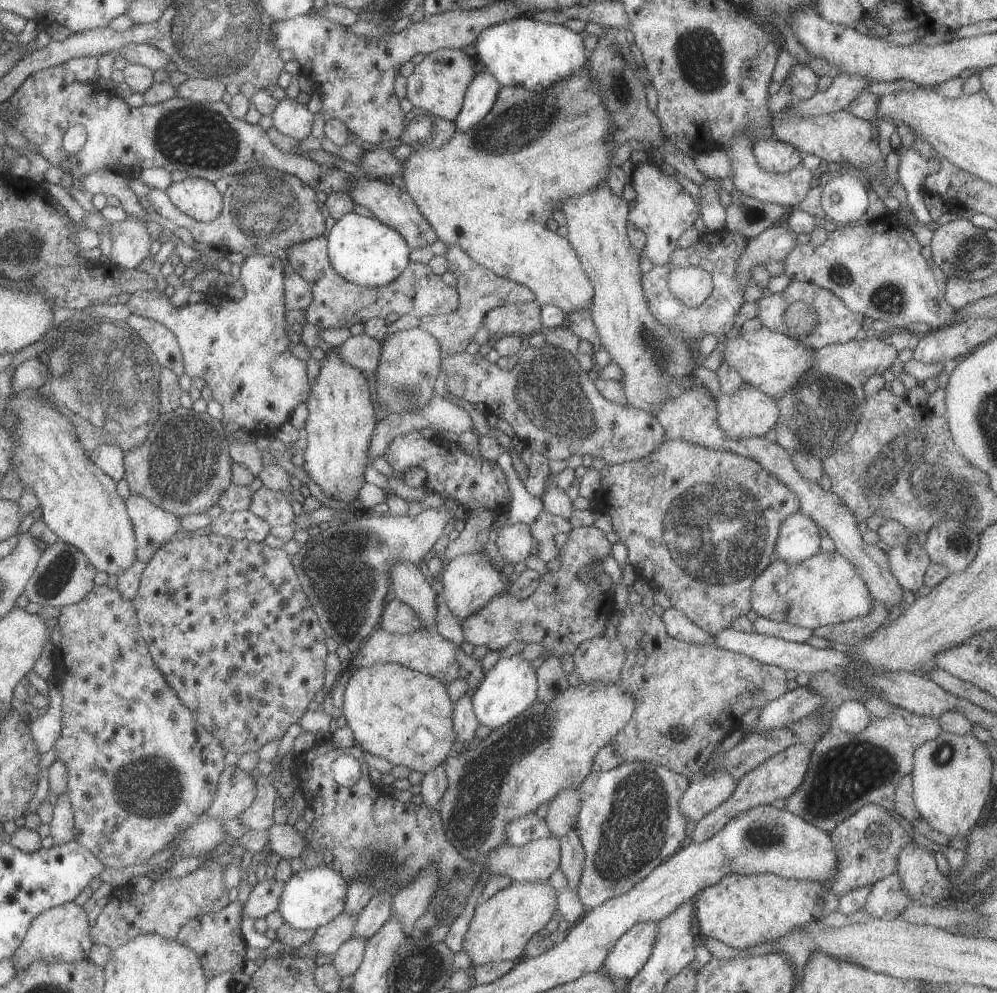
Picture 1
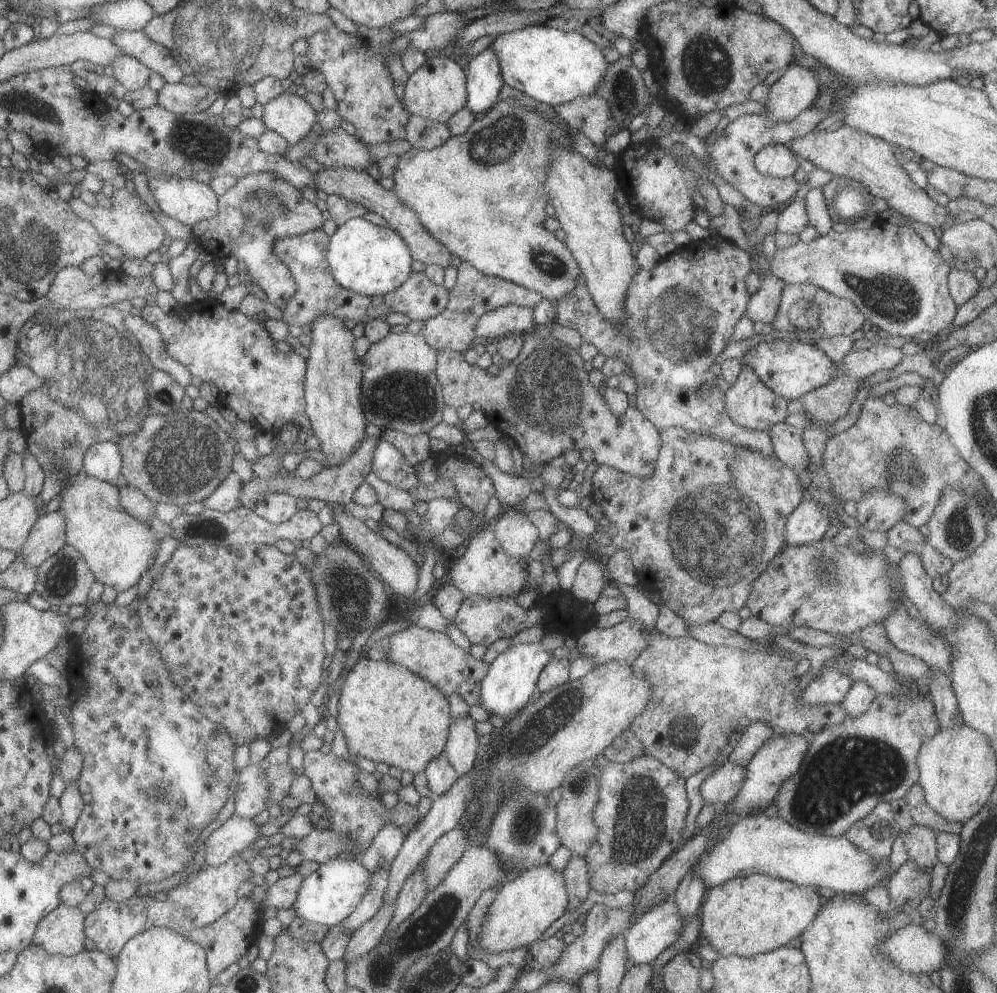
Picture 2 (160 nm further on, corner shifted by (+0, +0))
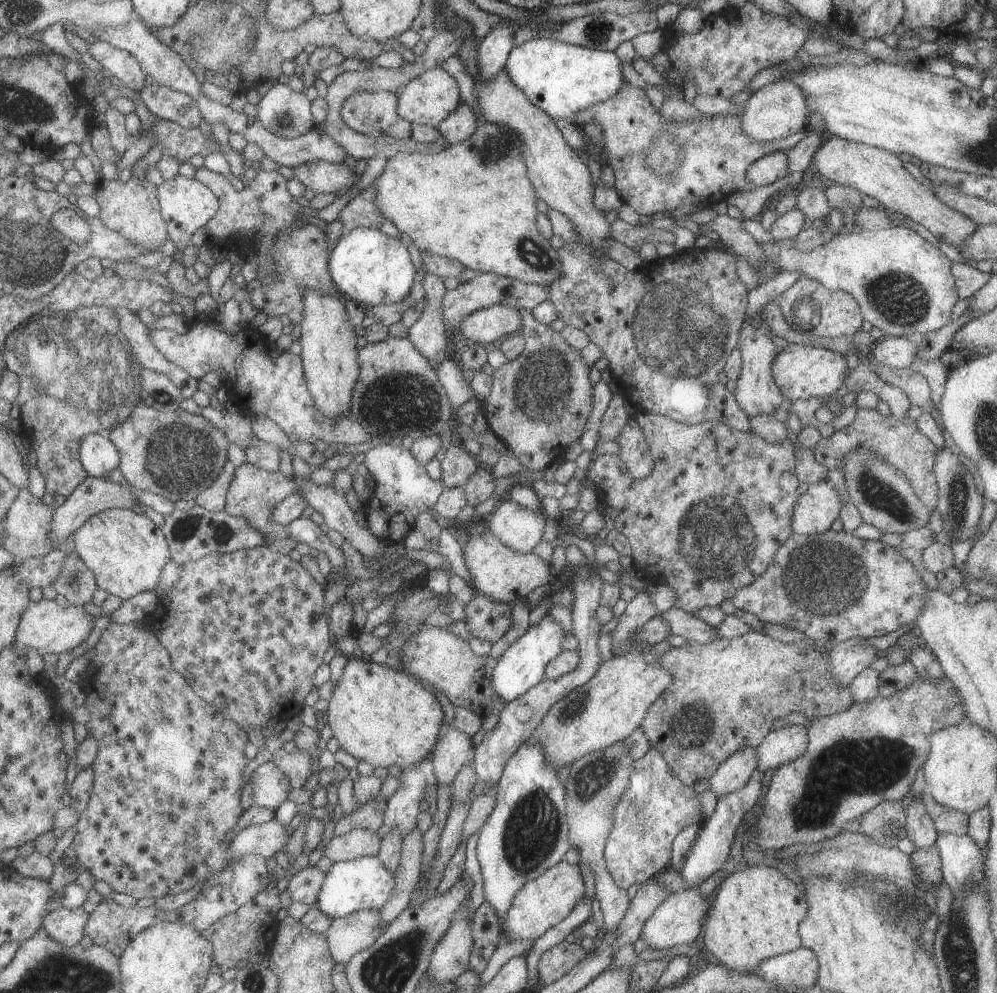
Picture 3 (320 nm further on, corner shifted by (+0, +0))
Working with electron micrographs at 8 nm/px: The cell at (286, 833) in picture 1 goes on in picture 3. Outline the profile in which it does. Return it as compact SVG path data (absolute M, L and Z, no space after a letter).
M354 829L346 834L324 840L325 855L334 863L358 857L373 857L381 849L381 836L368 829Z

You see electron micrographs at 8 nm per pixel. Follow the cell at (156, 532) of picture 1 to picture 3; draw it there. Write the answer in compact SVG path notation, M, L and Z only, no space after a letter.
M88 475L67 497L66 502L54 511L51 539L55 548L63 549L63 544L70 534L75 532L92 518L92 516L106 509L130 509L139 503L134 491L125 489L122 485L108 479Z

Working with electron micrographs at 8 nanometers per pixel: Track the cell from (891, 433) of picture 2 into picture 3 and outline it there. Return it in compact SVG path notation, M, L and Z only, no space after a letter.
M858 409L855 420L847 427L837 430L831 438L822 438L812 452L814 458L827 470L841 468L841 460L848 451L858 447L874 451L885 458L892 467L901 472L914 487L919 499L932 511L937 508L939 488L935 477L935 454L938 448L916 426L911 418L898 420L894 415L884 417L878 409Z

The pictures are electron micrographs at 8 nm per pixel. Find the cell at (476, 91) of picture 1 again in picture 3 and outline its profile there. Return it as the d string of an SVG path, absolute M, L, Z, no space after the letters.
M498 24L490 29L479 45L477 59L481 81L489 81L504 69L515 47L515 31L510 24Z

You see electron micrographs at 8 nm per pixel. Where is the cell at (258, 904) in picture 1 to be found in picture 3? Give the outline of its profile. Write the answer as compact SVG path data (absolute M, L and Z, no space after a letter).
M308 866L301 871L293 872L287 890L291 900L311 905L317 902L326 873L315 866Z

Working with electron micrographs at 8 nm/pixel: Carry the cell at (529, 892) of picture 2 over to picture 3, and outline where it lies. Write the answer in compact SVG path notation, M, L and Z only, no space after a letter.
M566 860L549 868L542 876L532 879L516 893L512 906L505 917L502 932L506 940L536 940L549 928L562 922L573 908L585 898L586 887L580 866Z

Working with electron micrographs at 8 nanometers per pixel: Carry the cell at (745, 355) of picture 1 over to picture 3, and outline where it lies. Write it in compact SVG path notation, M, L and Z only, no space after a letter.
M790 343L776 355L773 377L784 398L795 401L832 397L844 384L850 369L843 354L808 345Z

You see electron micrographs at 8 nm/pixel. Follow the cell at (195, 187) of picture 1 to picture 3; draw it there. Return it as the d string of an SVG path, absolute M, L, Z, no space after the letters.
M178 175L170 180L165 180L157 190L157 195L161 204L161 213L167 224L168 238L175 244L175 254L172 256L173 262L182 264L184 250L190 244L192 234L205 224L218 212L220 206L219 198L195 176L187 177Z

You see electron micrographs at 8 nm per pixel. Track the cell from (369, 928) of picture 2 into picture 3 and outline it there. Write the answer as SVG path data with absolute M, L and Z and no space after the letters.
M418 827L409 832L401 844L401 859L397 868L397 885L390 900L381 908L383 923L390 924L410 906L413 890L419 885L423 861L423 834Z

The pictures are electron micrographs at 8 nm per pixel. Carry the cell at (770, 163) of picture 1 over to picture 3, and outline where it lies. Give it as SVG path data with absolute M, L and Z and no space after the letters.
M776 151L753 162L747 168L746 176L754 187L763 187L770 183L780 184L790 178L788 163L785 151Z

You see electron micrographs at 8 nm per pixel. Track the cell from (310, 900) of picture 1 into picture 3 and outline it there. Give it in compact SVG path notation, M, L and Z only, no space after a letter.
M378 855L338 861L326 873L324 884L317 896L317 907L333 920L360 909L381 910L393 895L397 885L396 875L397 871L386 868Z

